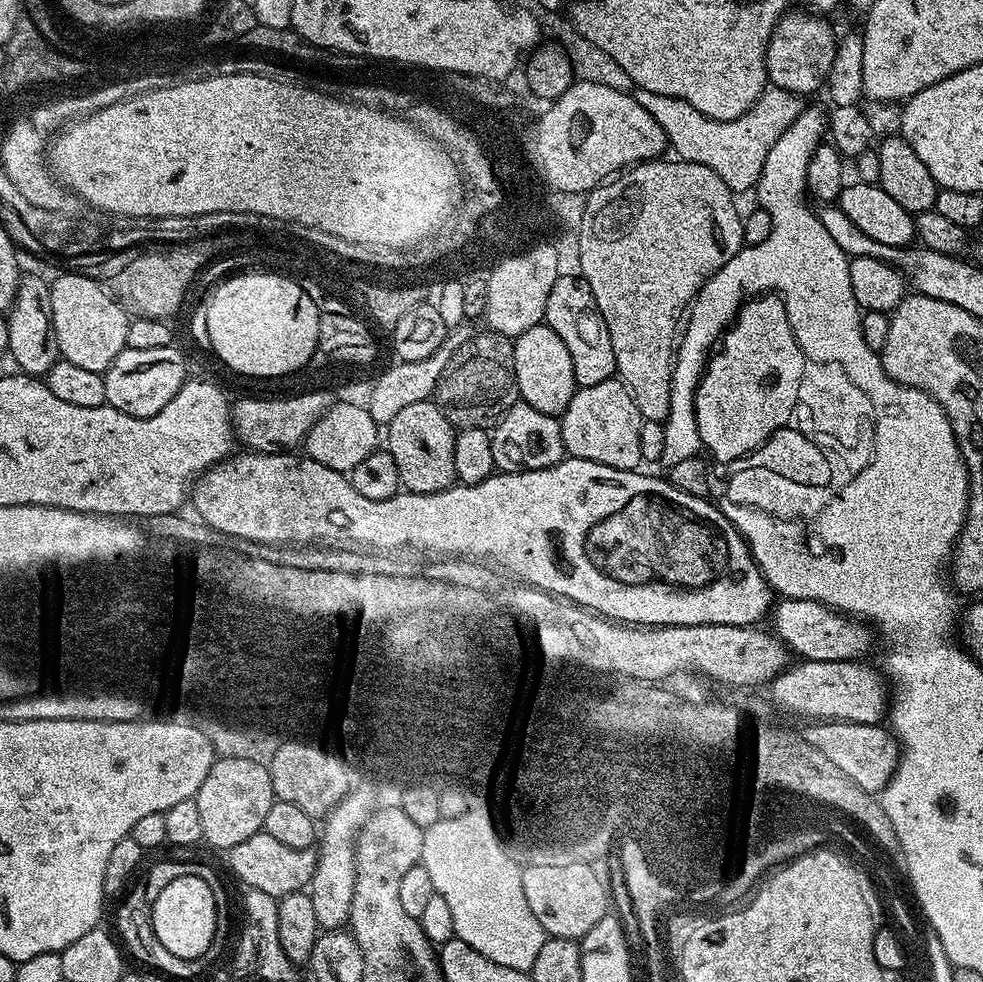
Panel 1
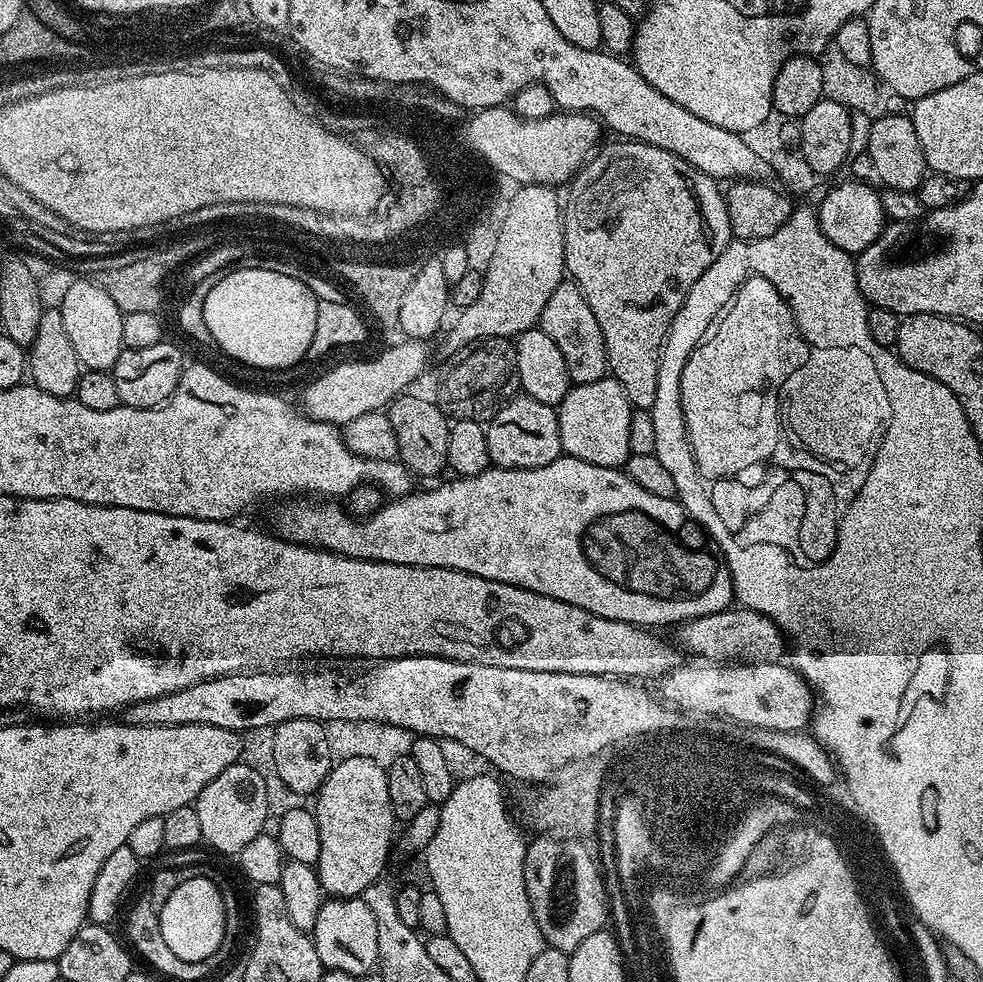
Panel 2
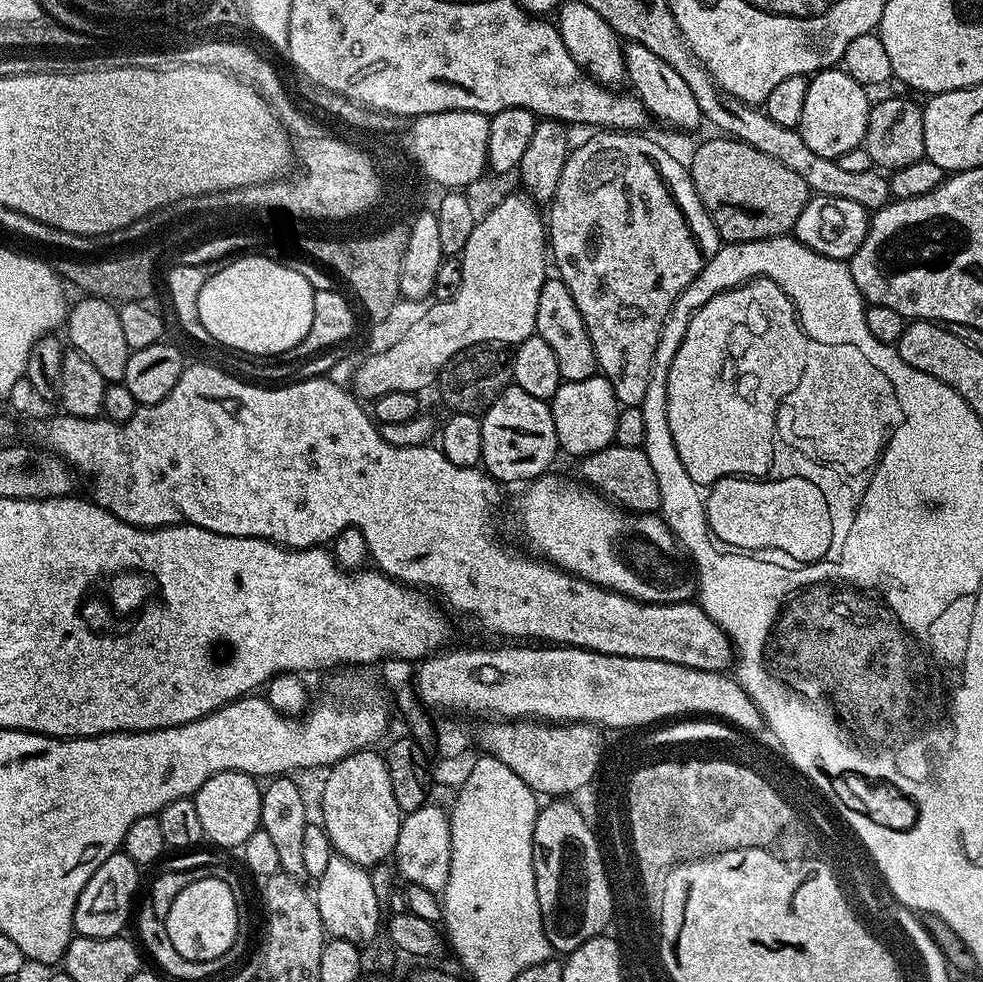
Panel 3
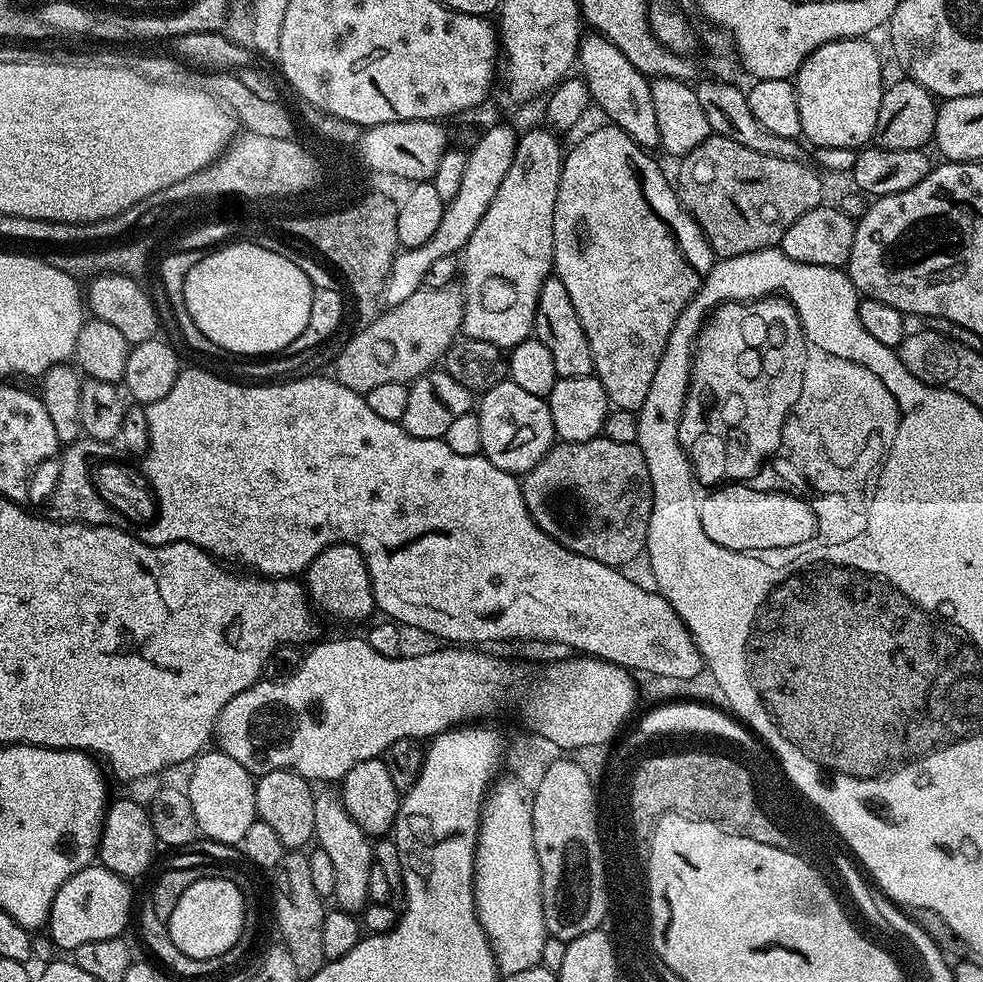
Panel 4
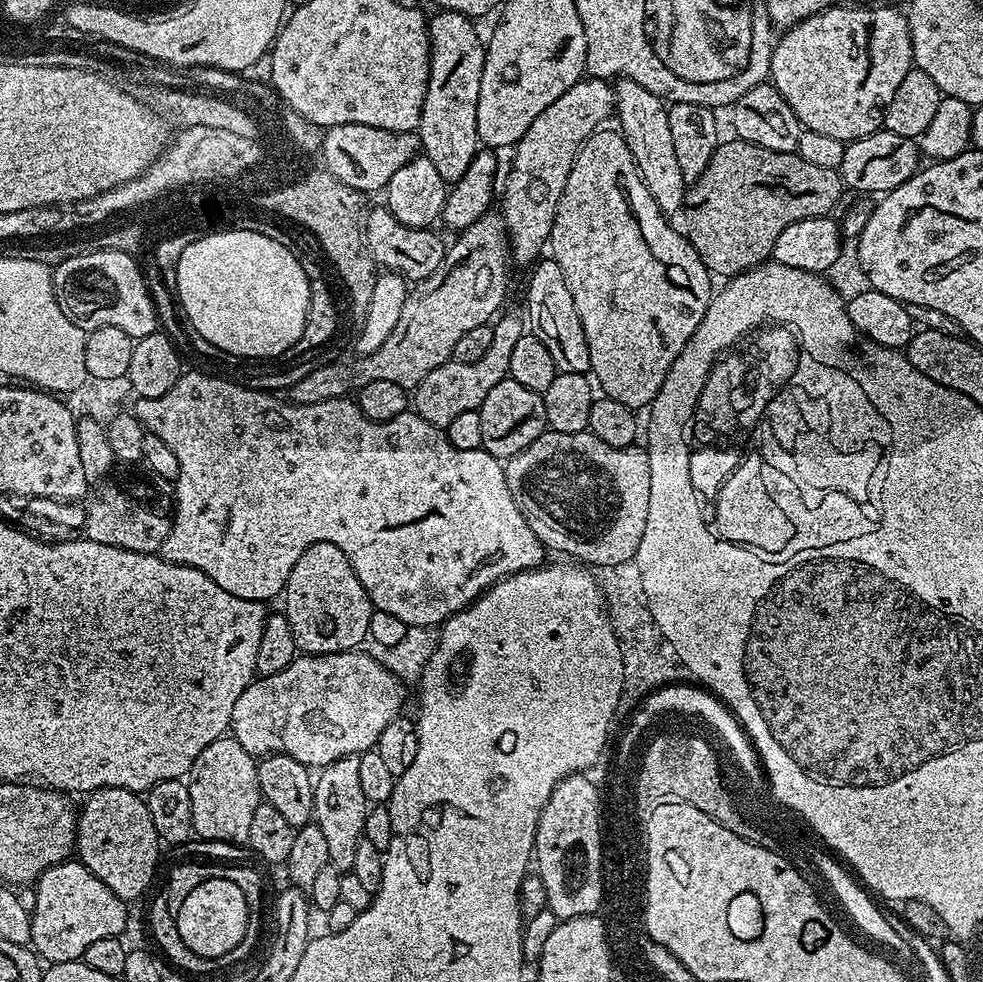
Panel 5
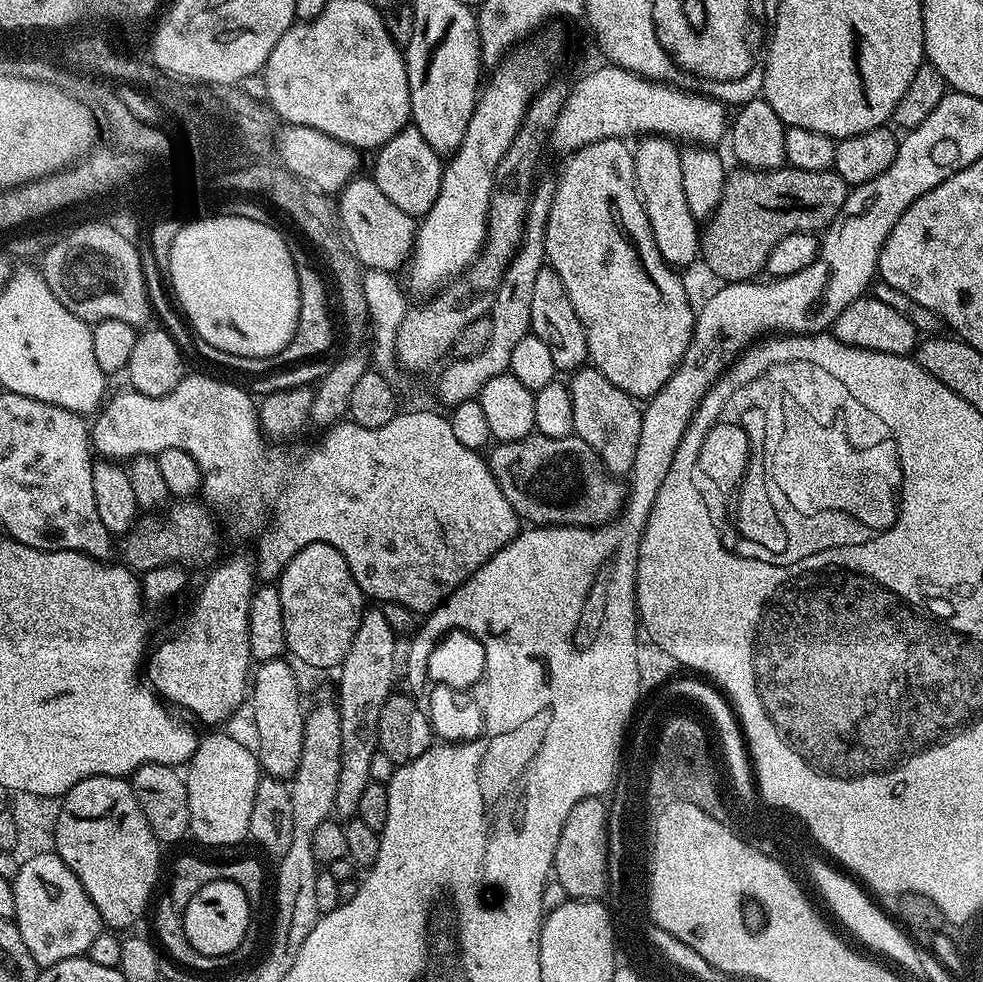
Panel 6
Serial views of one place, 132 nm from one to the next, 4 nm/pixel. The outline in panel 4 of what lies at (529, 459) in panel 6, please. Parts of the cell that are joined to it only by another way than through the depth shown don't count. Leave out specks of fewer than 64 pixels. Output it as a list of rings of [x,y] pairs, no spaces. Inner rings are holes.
[[[602,434],[586,442],[553,443],[552,449],[541,458],[538,466],[523,473],[520,489],[526,510],[530,510],[537,526],[574,554],[582,554],[611,568],[621,569],[624,563],[647,549],[654,498],[650,466],[646,466],[646,458],[636,443],[610,442],[610,438]]]

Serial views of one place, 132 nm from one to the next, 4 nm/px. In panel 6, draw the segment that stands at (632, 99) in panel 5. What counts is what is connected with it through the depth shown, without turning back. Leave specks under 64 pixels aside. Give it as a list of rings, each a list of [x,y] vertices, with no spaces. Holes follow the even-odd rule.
[[[644,134],[635,141],[634,174],[636,187],[640,190],[640,199],[644,202],[646,218],[658,246],[658,254],[677,270],[684,270],[687,264],[698,260],[701,229],[698,221],[690,214],[686,206],[686,190],[682,190],[681,149],[666,136]]]

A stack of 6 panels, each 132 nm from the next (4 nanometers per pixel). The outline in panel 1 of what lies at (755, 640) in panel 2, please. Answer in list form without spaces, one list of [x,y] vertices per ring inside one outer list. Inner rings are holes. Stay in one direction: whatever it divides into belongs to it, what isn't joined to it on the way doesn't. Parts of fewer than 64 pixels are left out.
[[[781,599],[771,609],[771,631],[789,653],[805,660],[860,660],[872,644],[873,629],[867,623],[845,616],[816,600]]]

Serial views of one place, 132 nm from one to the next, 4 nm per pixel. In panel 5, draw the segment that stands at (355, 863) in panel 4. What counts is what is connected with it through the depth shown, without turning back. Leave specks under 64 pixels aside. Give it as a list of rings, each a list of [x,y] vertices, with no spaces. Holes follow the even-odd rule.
[[[354,755],[338,758],[338,762],[330,762],[319,769],[312,786],[314,822],[326,837],[331,863],[341,870],[351,870],[354,866],[354,854],[358,851],[358,842],[364,839],[366,814],[370,807],[370,801],[366,794],[362,794],[362,785],[358,779],[359,761],[359,755]]]

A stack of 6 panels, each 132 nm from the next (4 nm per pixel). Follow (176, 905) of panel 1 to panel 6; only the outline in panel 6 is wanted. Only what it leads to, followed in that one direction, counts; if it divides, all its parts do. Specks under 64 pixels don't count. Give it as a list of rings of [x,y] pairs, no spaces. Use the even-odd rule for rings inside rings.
[[[220,880],[202,886],[202,890],[198,890],[198,894],[194,894],[194,898],[190,898],[188,905],[182,909],[184,929],[186,930],[186,938],[190,938],[190,946],[194,946],[194,950],[198,950],[198,954],[230,955],[238,950],[239,944],[246,938],[247,928],[254,924],[252,908],[253,905],[246,898],[242,886],[238,886],[232,881]]]

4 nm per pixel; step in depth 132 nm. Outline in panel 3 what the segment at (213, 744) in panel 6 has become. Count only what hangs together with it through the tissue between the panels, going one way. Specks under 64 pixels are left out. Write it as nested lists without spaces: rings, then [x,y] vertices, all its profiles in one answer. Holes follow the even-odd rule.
[[[219,772],[209,778],[194,797],[205,837],[220,848],[239,849],[260,828],[261,791],[261,785],[245,772]]]

